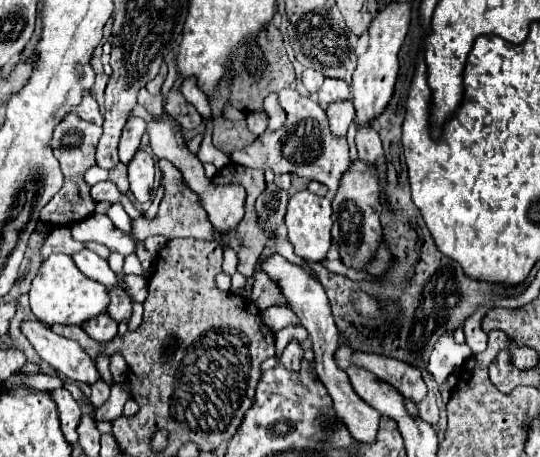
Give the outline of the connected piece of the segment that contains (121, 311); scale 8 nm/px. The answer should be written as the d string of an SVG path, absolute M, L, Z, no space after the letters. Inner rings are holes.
M118 285L114 287L106 287L108 295L110 295L110 305L108 305L108 313L114 317L114 321L128 321L132 315L132 301L126 295L126 291Z

